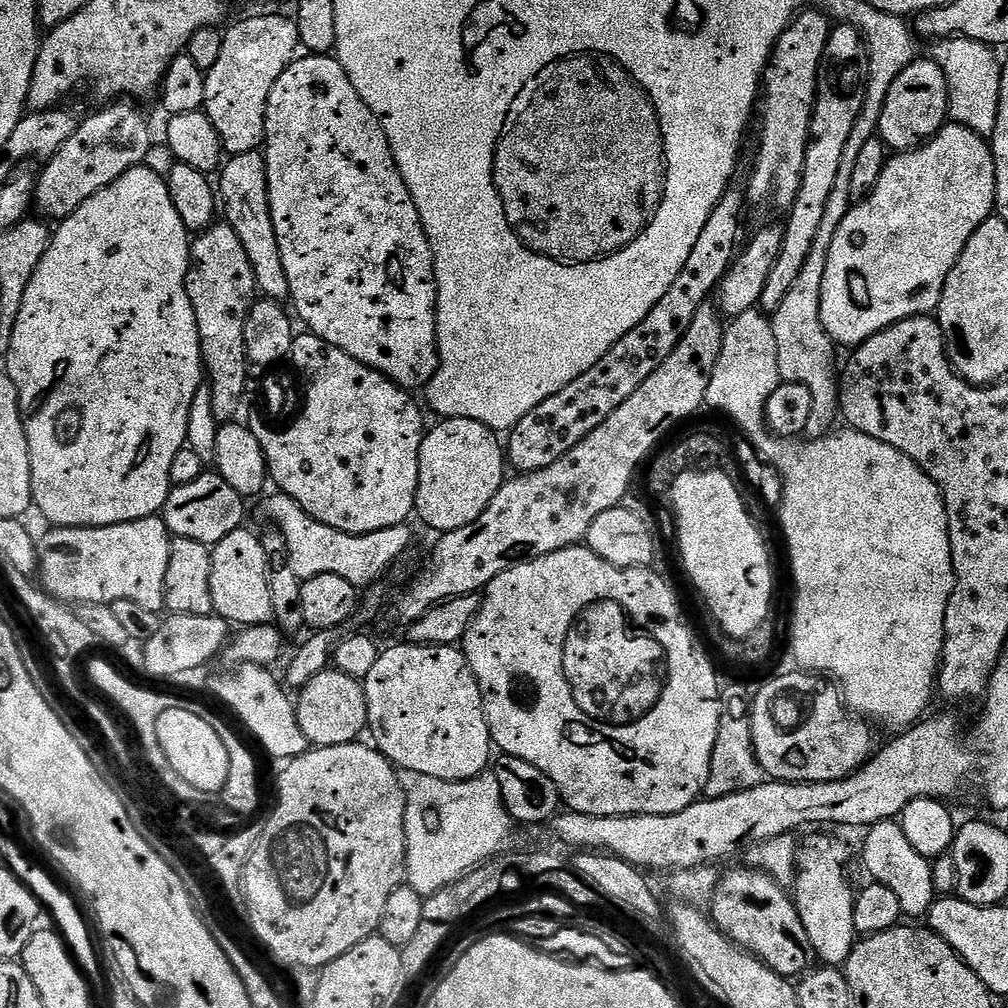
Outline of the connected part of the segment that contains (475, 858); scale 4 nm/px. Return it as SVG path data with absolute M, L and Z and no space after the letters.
M411 773L412 788L407 793L404 829L408 847L408 874L406 883L420 896L429 896L450 886L461 876L467 876L473 868L499 857L512 836L514 821L502 802L502 790L498 790L495 774L476 776L473 780L446 782L442 778L430 778L430 774Z

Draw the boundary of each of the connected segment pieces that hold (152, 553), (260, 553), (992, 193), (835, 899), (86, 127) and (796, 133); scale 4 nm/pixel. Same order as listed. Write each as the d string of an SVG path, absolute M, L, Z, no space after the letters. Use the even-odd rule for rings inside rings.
M159 515L147 516L141 520L135 520L129 524L115 524L105 528L58 528L53 527L52 533L45 540L41 539L38 544L40 553L40 566L38 569L38 580L45 592L49 596L55 596L61 602L67 602L72 606L82 604L106 604L111 606L119 600L129 600L138 602L138 606L146 606L146 610L154 610L158 613L165 611L164 591L166 590L166 566L170 566L170 546L172 545L173 535L169 532L168 527L164 525L163 519Z
M248 526L234 530L234 534L226 534L226 538L212 548L210 594L214 598L213 613L232 626L272 624L274 602L270 600L268 566L260 536L252 533Z
M945 123L944 127L931 140L921 143L920 147L893 155L882 170L882 178L878 178L878 186L874 186L872 195L853 203L852 209L842 218L842 226L838 226L838 234L834 234L834 242L830 242L826 274L822 278L822 306L820 321L833 344L843 346L848 350L855 349L857 344L866 342L874 334L902 322L906 318L926 316L935 313L940 307L942 290L946 286L946 278L950 278L950 270L958 262L962 250L966 250L966 242L970 242L970 234L982 226L988 217L993 215L996 207L996 171L992 157L992 145L983 136L961 124Z
M812 836L798 852L798 871L794 877L794 903L806 934L810 934L810 946L814 946L816 960L828 966L843 966L850 958L858 939L854 930L854 888L848 885L848 872L844 863L848 860L848 848L832 836Z
M112 102L104 106L101 112L88 117L85 115L81 119L78 130L70 134L62 150L58 150L58 154L54 154L54 158L39 169L34 208L41 217L52 222L64 220L74 214L74 210L78 210L86 198L94 198L98 190L106 190L110 182L122 178L126 170L143 165L154 137L140 108L143 107L136 102Z
M805 10L789 24L780 35L780 40L772 49L772 58L764 70L762 95L758 100L758 120L760 116L760 145L756 148L756 161L752 164L752 177L746 181L746 192L756 200L772 199L781 210L791 208L800 189L802 166L806 158L806 146L812 121L812 107L816 104L816 83L820 73L820 59L826 50L830 23L823 11Z

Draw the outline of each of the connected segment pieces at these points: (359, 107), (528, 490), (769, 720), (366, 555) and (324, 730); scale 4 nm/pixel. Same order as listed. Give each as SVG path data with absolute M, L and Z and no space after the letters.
M304 54L293 60L292 65L274 82L266 106L266 130L264 131L263 154L268 167L268 197L270 214L274 218L274 234L278 234L278 250L282 254L282 266L286 266L286 282L291 307L296 307L295 315L305 324L313 336L338 346L350 358L362 362L366 367L378 370L389 376L395 384L405 390L423 389L434 378L440 365L440 355L436 345L436 267L432 257L432 247L424 233L414 198L406 190L406 182L394 162L390 142L370 106L358 98L358 90L350 86L346 70L342 70L340 61L332 54Z
M715 303L702 305L698 314L694 314L694 322L690 322L690 330L686 330L682 342L674 346L674 354L670 354L670 358L666 358L666 362L662 362L662 366L658 366L658 370L654 370L654 374L650 374L650 378L646 378L646 382L642 382L642 386L638 386L638 390L634 390L634 394L630 394L630 398L626 398L626 402L622 402L622 406L618 406L618 410L614 410L614 414L610 414L610 418L606 418L606 422L602 422L602 426L598 426L594 434L586 434L586 438L582 438L582 442L578 442L578 446L574 446L570 454L554 462L554 466L546 466L546 470L537 472L513 475L513 480L512 477L505 479L498 494L494 494L490 506L486 506L482 518L462 530L443 533L437 539L440 541L437 542L436 549L432 552L432 561L425 566L424 573L413 584L406 585L404 593L393 602L393 622L401 626L413 624L429 608L441 604L443 600L470 596L487 589L495 576L502 574L513 564L554 554L563 548L587 541L590 526L594 526L594 518L598 518L598 514L606 514L606 510L617 507L623 501L620 499L627 494L640 463L642 468L645 461L657 451L656 443L675 424L682 423L687 416L692 416L699 408L705 407L706 390L710 386L718 354L722 354L725 327L725 321Z
M795 671L774 677L752 700L752 737L758 762L765 777L776 782L817 784L844 780L874 755L869 725L860 718L851 720L835 683L820 674Z
M283 494L275 495L265 502L264 512L276 523L273 524L275 531L286 538L286 547L290 549L290 566L294 566L294 574L298 574L301 582L318 574L338 574L358 590L364 590L375 580L382 579L391 570L392 563L412 544L412 532L407 523L355 536L318 522L313 516L306 514L306 510L302 510L302 506L294 502L294 498Z
M329 670L318 674L318 678L310 678L306 686L299 689L294 700L296 721L302 726L302 734L306 734L309 745L325 748L326 746L342 746L361 739L368 728L368 707L364 697L364 685L352 676L339 670Z

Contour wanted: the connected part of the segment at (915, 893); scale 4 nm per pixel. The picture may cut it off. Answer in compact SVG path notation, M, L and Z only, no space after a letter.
M883 820L872 825L863 833L864 836L864 864L875 883L889 888L898 897L905 917L927 917L938 897L934 890L932 877L932 861L927 860L910 842L904 833L904 827L896 820Z

